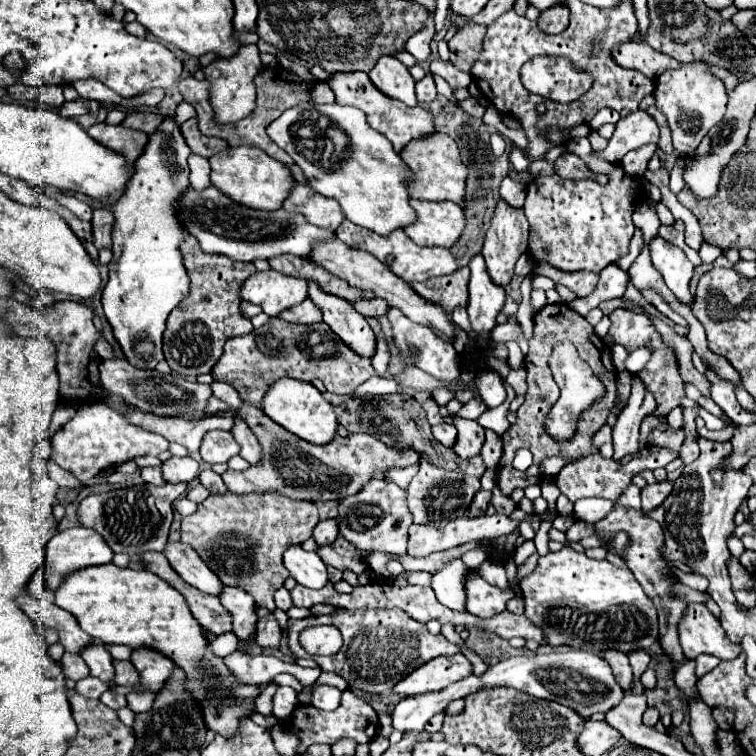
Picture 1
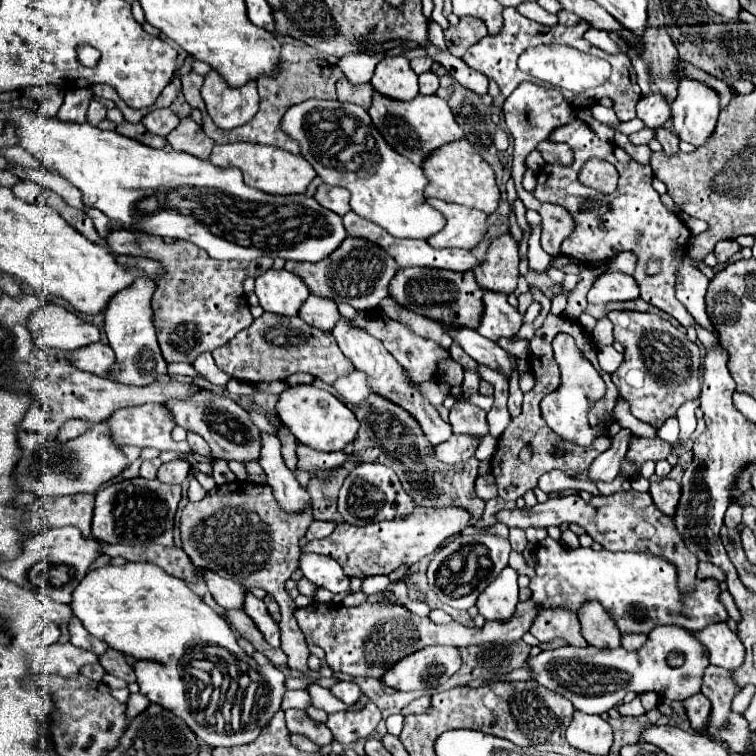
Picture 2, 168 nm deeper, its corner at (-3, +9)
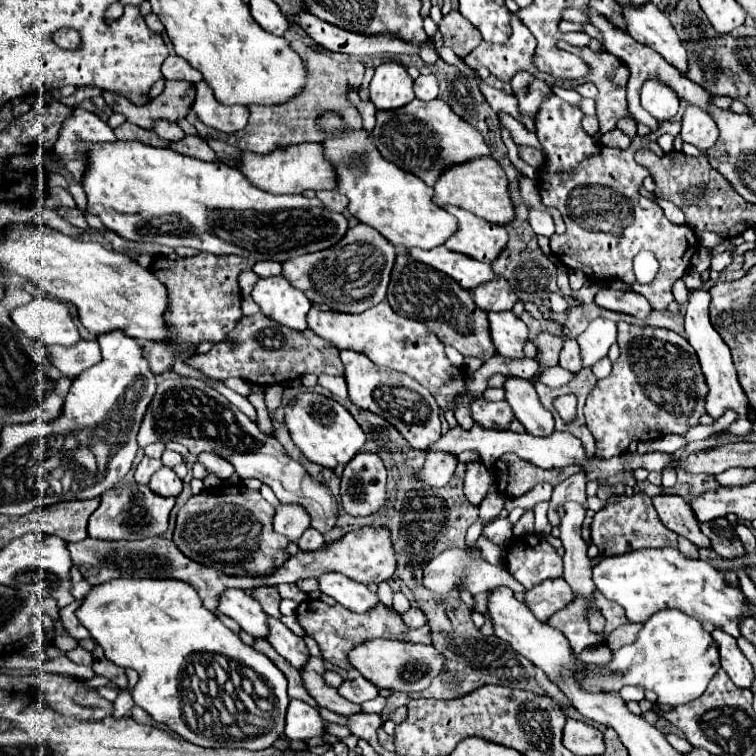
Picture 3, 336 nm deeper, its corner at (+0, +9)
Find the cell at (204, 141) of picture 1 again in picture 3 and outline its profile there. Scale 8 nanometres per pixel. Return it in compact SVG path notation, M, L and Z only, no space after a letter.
M185 136L179 142L171 142L171 150L183 154L183 156L191 156L191 158L199 158L199 160L215 160L215 152L207 146L207 142L203 142L199 136Z

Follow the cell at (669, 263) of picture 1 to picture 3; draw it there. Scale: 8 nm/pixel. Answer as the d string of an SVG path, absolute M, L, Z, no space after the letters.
M693 290L691 292L687 314L685 314L685 338L689 340L689 344L697 352L697 358L701 362L701 368L703 368L703 374L705 374L705 380L707 380L707 386L709 386L707 414L711 414L717 420L727 408L733 408L739 414L739 418L737 418L737 422L733 422L729 426L727 432L733 434L733 436L743 438L743 436L747 436L751 432L751 422L747 420L749 402L747 402L747 396L745 396L745 392L743 392L743 388L741 388L741 384L737 380L737 372L735 372L735 366L733 366L733 360L731 360L729 346L723 342L723 338L711 326L709 302L711 302L711 296L709 296L707 290Z

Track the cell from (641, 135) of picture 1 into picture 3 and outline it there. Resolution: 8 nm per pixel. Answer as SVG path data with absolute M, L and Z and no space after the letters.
M647 80L641 88L641 106L657 120L671 120L679 110L679 96L659 80Z

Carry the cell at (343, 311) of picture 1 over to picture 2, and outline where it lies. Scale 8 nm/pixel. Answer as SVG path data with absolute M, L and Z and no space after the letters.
M340 316L340 324L336 324L336 326L332 328L332 336L336 338L340 350L352 360L352 364L354 364L358 370L362 370L362 372L368 374L370 386L372 386L372 390L374 390L376 394L382 394L384 398L388 398L388 400L400 404L404 410L408 410L408 412L420 422L420 426L422 426L422 430L424 430L428 442L430 442L432 446L436 446L436 444L440 444L440 442L444 442L444 440L448 440L448 438L452 436L452 426L450 426L448 422L444 422L444 420L440 418L440 414L436 412L436 408L434 408L418 390L414 390L414 388L404 380L404 374L402 374L400 364L396 364L396 360L392 358L390 352L386 352L386 348L384 348L384 344L380 344L380 340L376 340L374 336L370 336L370 334L364 332L362 328L352 328L352 322L350 322L348 318L344 318L344 316Z

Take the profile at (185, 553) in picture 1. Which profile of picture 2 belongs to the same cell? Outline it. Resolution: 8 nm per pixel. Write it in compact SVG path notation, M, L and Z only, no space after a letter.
M200 570L200 572L202 572L202 578L204 578L210 594L222 608L242 608L246 590L240 584L236 584L234 580L216 576L216 572L208 572L208 570Z

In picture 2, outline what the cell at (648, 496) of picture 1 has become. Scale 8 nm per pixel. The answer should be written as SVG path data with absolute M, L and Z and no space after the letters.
M662 478L650 486L650 496L658 510L662 510L668 516L674 516L678 498L680 498L680 484L670 478Z

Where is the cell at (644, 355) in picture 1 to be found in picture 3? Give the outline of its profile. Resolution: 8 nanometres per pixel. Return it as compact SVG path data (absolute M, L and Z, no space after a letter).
M601 358L601 360L593 366L593 370L591 370L591 372L595 374L595 378L597 378L597 380L607 378L607 376L611 374L611 362L609 362L609 358Z

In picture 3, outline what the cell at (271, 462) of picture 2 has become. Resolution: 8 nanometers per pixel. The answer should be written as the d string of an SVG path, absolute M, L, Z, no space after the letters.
M281 504L273 518L273 528L277 534L285 536L289 542L297 542L301 534L309 528L309 514L297 504Z

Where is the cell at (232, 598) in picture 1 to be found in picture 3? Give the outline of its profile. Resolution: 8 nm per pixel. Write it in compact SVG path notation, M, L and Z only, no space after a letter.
M269 618L269 642L271 646L285 658L289 660L291 666L295 666L297 670L301 670L307 660L309 660L309 652L307 646L303 642L303 638L295 636L285 624L281 624L277 618Z

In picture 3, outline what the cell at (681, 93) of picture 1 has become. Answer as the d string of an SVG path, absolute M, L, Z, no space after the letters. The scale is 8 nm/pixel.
M699 106L687 108L683 116L683 130L681 130L683 142L689 142L701 152L705 152L717 142L718 136L717 124L705 110L701 110Z

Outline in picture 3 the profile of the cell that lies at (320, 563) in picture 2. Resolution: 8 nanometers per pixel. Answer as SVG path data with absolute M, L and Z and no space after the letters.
M329 572L319 576L319 588L323 594L335 598L341 606L351 612L369 612L379 604L379 596L365 584L353 582L343 574Z

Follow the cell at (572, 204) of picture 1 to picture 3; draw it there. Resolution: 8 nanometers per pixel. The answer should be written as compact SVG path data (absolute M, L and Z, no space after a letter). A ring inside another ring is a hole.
M549 96L541 104L541 112L537 112L537 138L547 152L547 164L539 178L541 198L545 206L561 212L567 226L565 234L549 238L549 246L565 266L581 270L595 280L619 278L643 294L655 310L667 310L673 296L671 288L691 266L699 240L689 226L671 224L653 200L639 194L639 184L649 176L649 170L635 162L635 152L643 146L651 148L657 156L665 152L657 140L641 136L635 136L627 150L601 146L581 128L581 118L583 112L577 106L557 96ZM641 250L653 252L659 260L655 280L645 286L637 284L633 274L633 258Z

